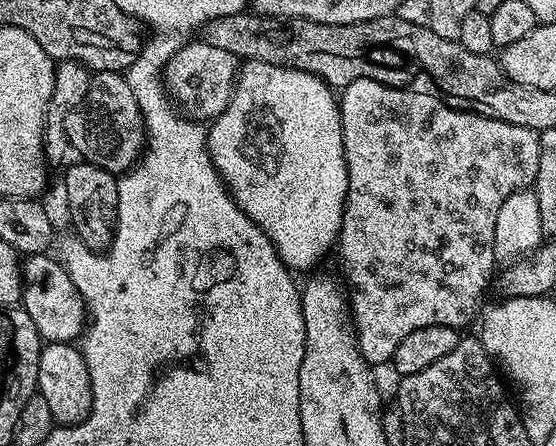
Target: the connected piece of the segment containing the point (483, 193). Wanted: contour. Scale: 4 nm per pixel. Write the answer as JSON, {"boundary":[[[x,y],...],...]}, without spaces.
{"boundary":[[[362,78],[356,79],[349,86],[339,90],[338,100],[340,102],[340,118],[342,119],[342,127],[344,128],[344,158],[346,159],[346,167],[348,168],[348,198],[344,204],[344,218],[342,219],[342,227],[338,238],[338,253],[340,249],[340,261],[344,264],[343,280],[346,282],[346,296],[350,306],[350,316],[354,326],[354,332],[360,342],[360,350],[368,364],[373,367],[379,365],[387,366],[391,362],[394,351],[398,347],[398,343],[402,343],[402,339],[406,339],[406,335],[410,335],[410,331],[418,331],[422,327],[434,327],[435,325],[445,325],[451,329],[463,330],[463,325],[468,325],[477,320],[478,314],[481,312],[482,304],[480,300],[484,297],[484,291],[488,287],[488,280],[492,277],[492,268],[498,265],[496,256],[494,255],[494,223],[498,223],[498,211],[502,208],[502,203],[506,203],[508,196],[517,189],[529,188],[535,182],[538,175],[538,159],[540,158],[540,133],[534,129],[526,127],[518,127],[514,123],[506,123],[499,121],[493,117],[483,117],[477,113],[465,113],[463,109],[451,109],[443,99],[435,92],[432,93],[415,93],[415,88],[395,89],[394,87],[384,86],[382,82],[375,82],[374,79]]]}

